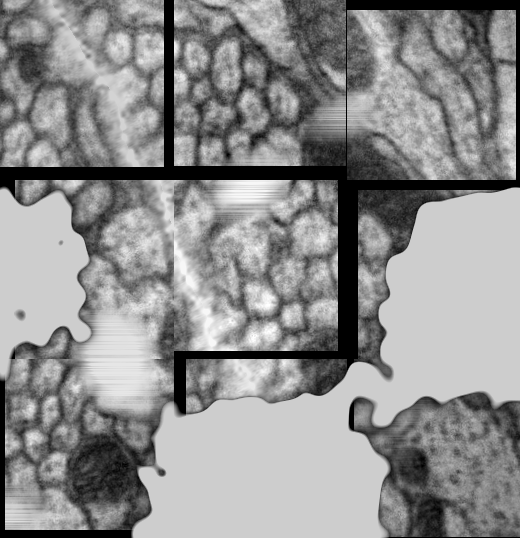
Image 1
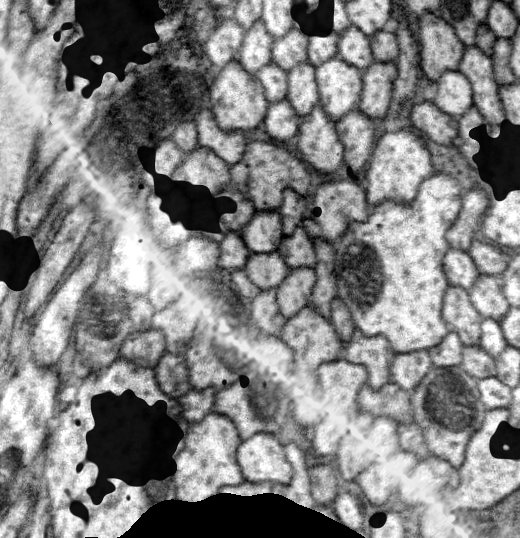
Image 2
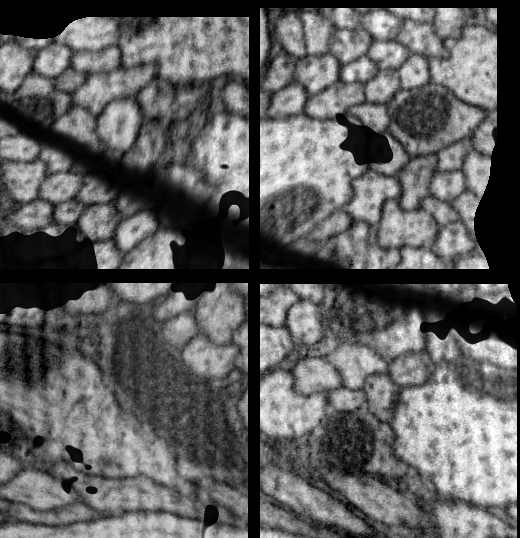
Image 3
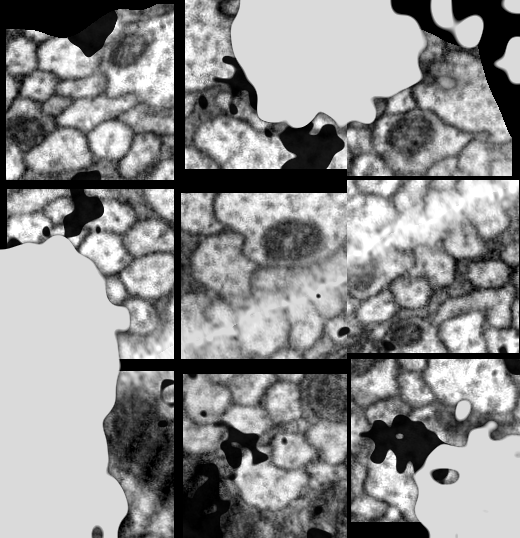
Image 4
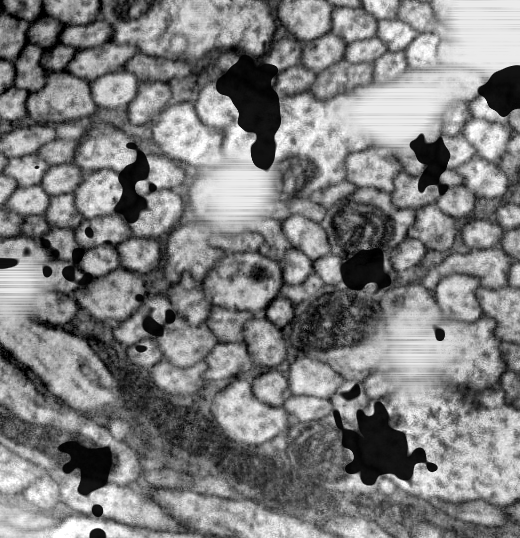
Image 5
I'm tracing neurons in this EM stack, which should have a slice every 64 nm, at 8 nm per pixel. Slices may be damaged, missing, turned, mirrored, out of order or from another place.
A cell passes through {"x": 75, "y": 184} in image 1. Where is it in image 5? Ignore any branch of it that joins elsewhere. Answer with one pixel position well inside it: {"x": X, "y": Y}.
{"x": 117, "y": 90}

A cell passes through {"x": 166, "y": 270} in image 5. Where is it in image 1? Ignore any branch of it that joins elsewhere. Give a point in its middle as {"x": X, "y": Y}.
{"x": 255, "y": 240}

